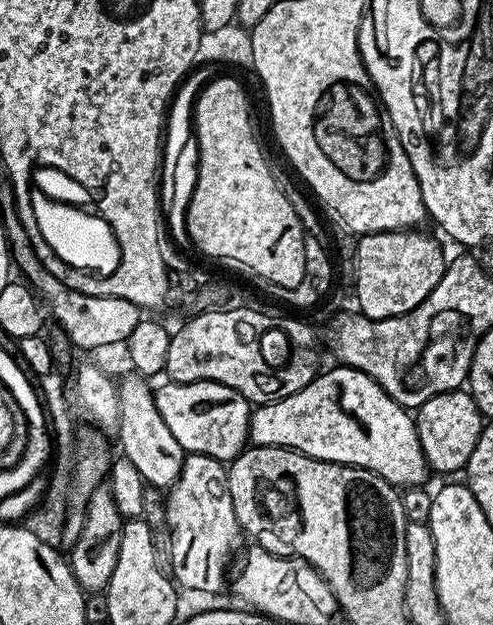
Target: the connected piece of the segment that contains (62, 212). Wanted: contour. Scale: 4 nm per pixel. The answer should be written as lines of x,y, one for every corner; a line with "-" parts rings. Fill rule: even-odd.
31,189
30,200
38,233
48,242
52,252
69,266
85,270
87,273
107,278
112,275
121,263
121,252
112,228
101,214
81,210
78,206
69,206
66,202
57,202
49,198
42,190

